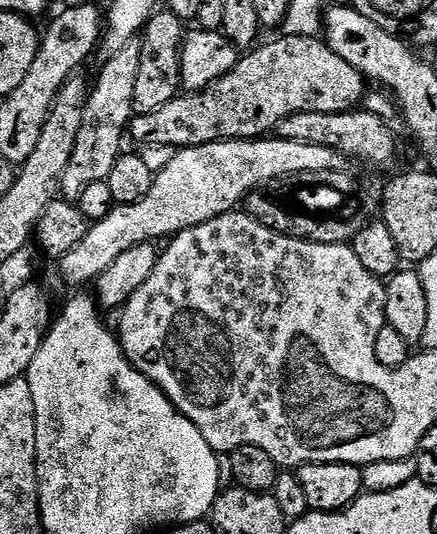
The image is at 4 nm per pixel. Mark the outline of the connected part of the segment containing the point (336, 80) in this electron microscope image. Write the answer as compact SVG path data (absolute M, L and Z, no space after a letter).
M287 33L281 37L275 42L263 41L257 48L243 53L236 68L208 84L208 88L179 93L177 98L168 100L164 108L156 108L156 112L134 114L129 124L129 137L134 137L139 147L179 148L257 140L269 135L278 123L293 114L335 114L341 110L353 110L365 99L368 86L363 74L352 68L348 60L340 60L340 56L336 56L321 37Z

